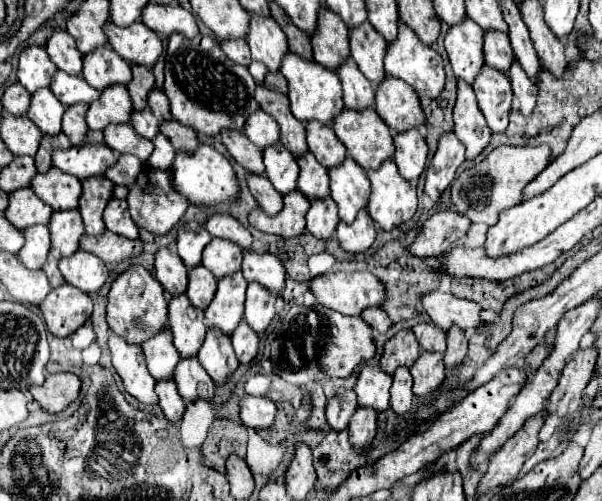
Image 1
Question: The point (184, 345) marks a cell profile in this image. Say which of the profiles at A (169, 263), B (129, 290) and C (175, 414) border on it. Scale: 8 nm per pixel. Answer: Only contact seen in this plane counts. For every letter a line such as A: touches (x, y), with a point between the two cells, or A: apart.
A: touches (177, 294)
B: touches (167, 311)
C: apart

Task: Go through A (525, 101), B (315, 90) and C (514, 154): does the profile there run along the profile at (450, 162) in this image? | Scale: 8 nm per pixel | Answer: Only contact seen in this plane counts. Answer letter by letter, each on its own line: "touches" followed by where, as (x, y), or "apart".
A: apart
B: apart
C: touches (452, 181)

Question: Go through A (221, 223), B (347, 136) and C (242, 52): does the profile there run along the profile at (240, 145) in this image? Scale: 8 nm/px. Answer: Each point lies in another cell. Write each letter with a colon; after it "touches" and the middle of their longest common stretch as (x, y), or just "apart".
A: apart
B: apart
C: apart

